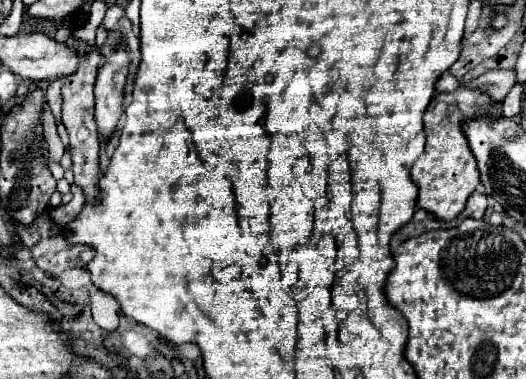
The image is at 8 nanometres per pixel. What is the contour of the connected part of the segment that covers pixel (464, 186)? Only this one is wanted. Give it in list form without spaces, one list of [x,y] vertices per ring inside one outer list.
[[[459,86],[455,92],[441,92],[427,106],[423,118],[427,136],[425,152],[413,164],[411,180],[419,188],[417,206],[429,210],[433,216],[441,216],[441,220],[457,218],[479,184],[477,162],[463,132],[465,122],[475,120],[477,116],[491,116],[493,120],[499,120],[503,116],[501,102],[493,102],[491,96],[479,88]]]

